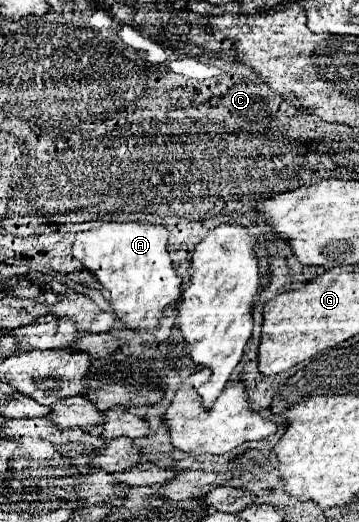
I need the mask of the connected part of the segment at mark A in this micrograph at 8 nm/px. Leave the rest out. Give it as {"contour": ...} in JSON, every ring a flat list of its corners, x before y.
{"contour":[[139,221,131,223,101,223,97,229,83,231,75,235,73,255,91,271,101,287,107,291,107,299,111,303,113,313,123,321,125,329,133,329,139,333,153,333,165,321,165,309,175,305,175,299,181,295,181,277,175,273,173,263,167,253,167,229,157,225,145,225]]}

